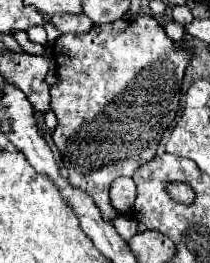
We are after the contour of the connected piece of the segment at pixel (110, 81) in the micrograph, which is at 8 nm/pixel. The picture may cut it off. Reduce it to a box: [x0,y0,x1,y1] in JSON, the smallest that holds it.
[51,16,189,222]

